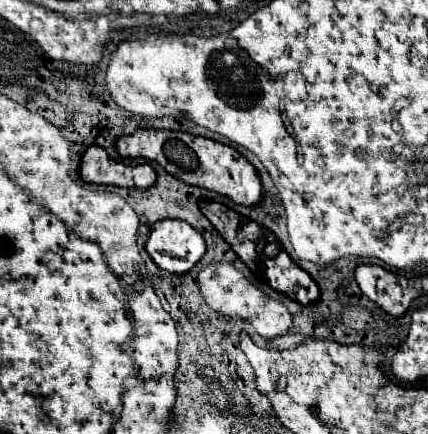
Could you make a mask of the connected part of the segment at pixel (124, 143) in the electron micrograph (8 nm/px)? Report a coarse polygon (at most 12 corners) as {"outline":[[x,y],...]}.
{"outline":[[138,130],[122,158],[158,162],[240,206],[262,202],[256,168],[232,146],[188,132]]}

